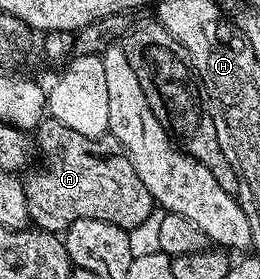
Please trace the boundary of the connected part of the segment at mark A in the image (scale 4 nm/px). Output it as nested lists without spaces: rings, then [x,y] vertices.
[[[50,118],[40,119],[37,127],[39,127],[39,144],[37,140],[39,169],[36,172],[28,171],[27,181],[22,181],[21,184],[24,198],[27,199],[27,215],[36,229],[63,234],[66,233],[68,226],[78,220],[100,220],[130,230],[145,222],[153,211],[153,201],[149,190],[145,190],[145,182],[137,178],[137,170],[133,170],[126,156],[122,154],[94,156],[93,153],[86,152],[83,149],[85,138],[77,134],[77,130],[69,130],[69,126]]]

